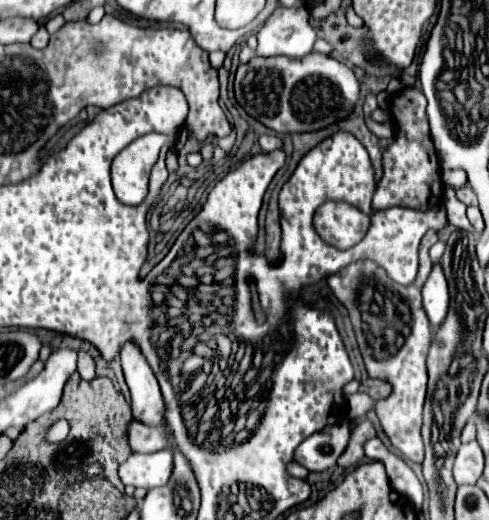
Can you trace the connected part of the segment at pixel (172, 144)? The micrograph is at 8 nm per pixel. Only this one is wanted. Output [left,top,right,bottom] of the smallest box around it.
[112,125,188,207]

